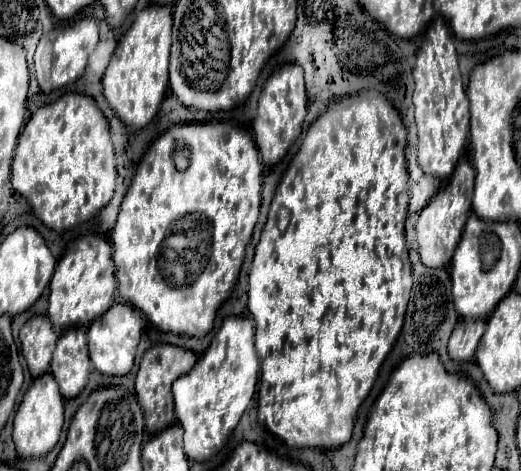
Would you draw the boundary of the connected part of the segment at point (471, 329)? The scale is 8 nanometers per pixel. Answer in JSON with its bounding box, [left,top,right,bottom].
[449,320,485,362]

